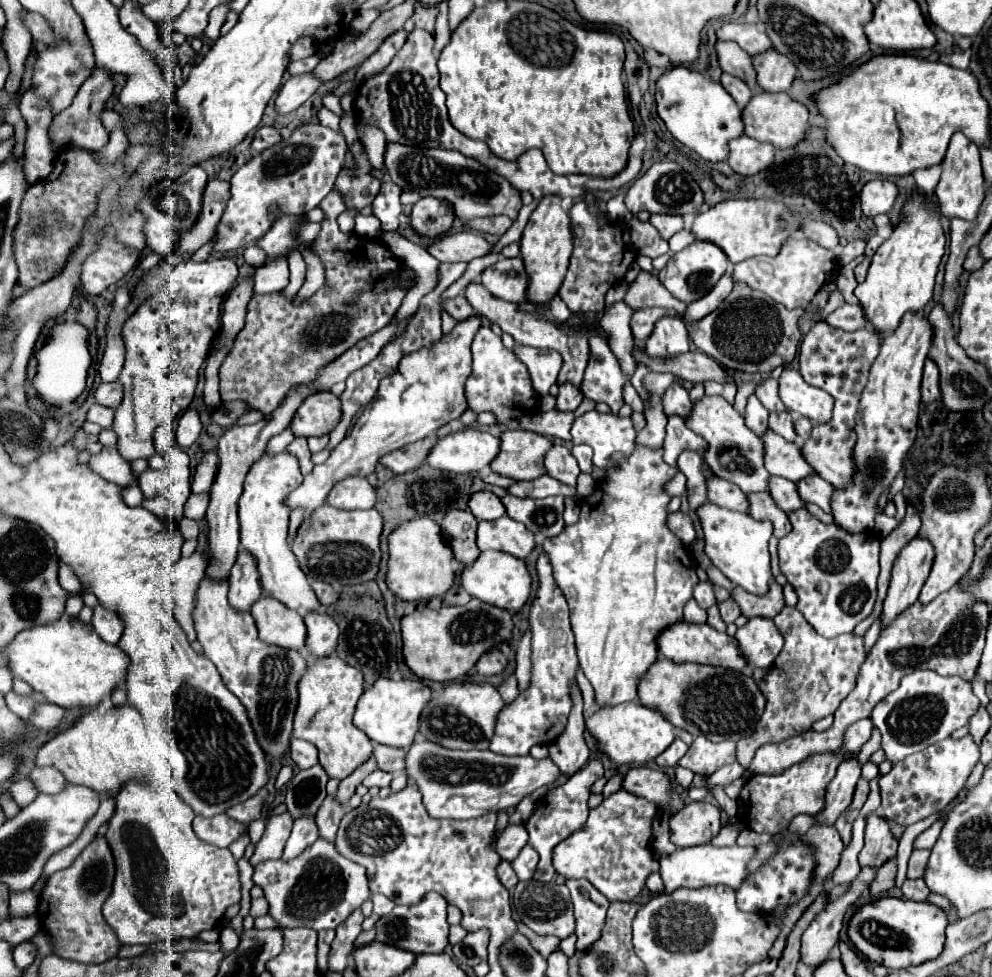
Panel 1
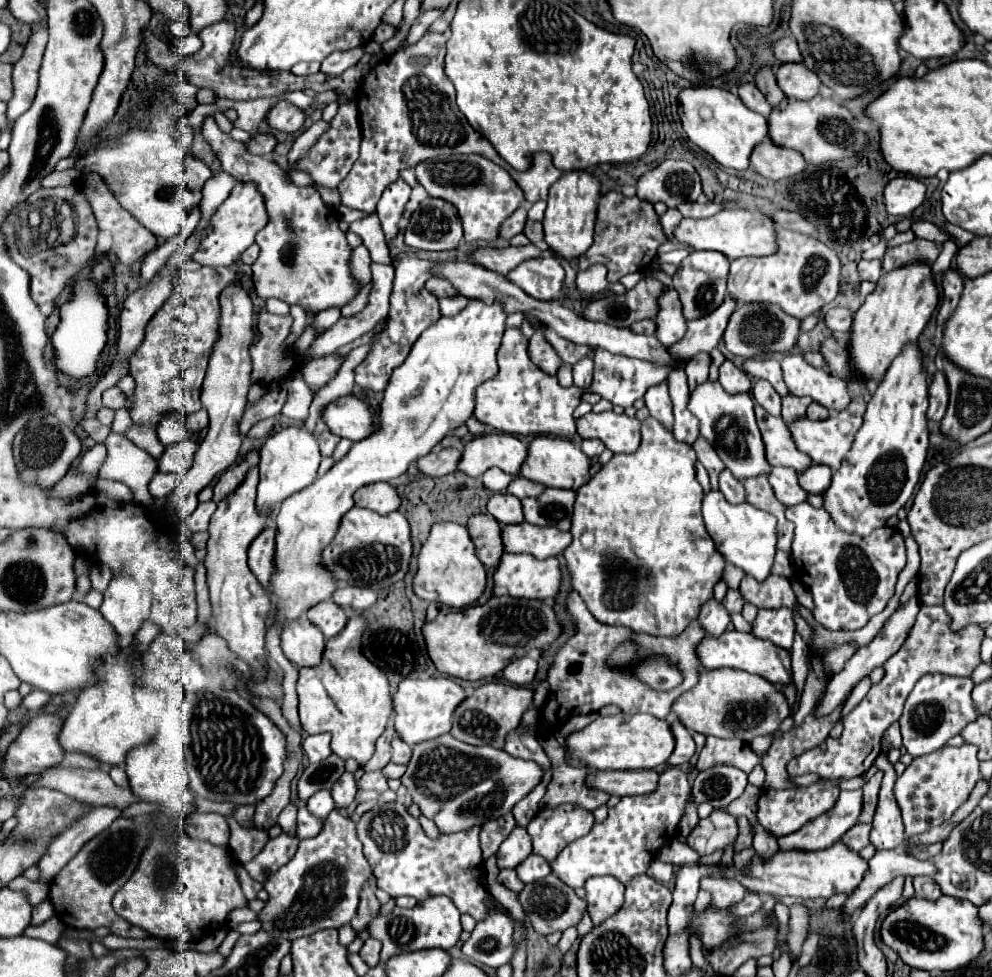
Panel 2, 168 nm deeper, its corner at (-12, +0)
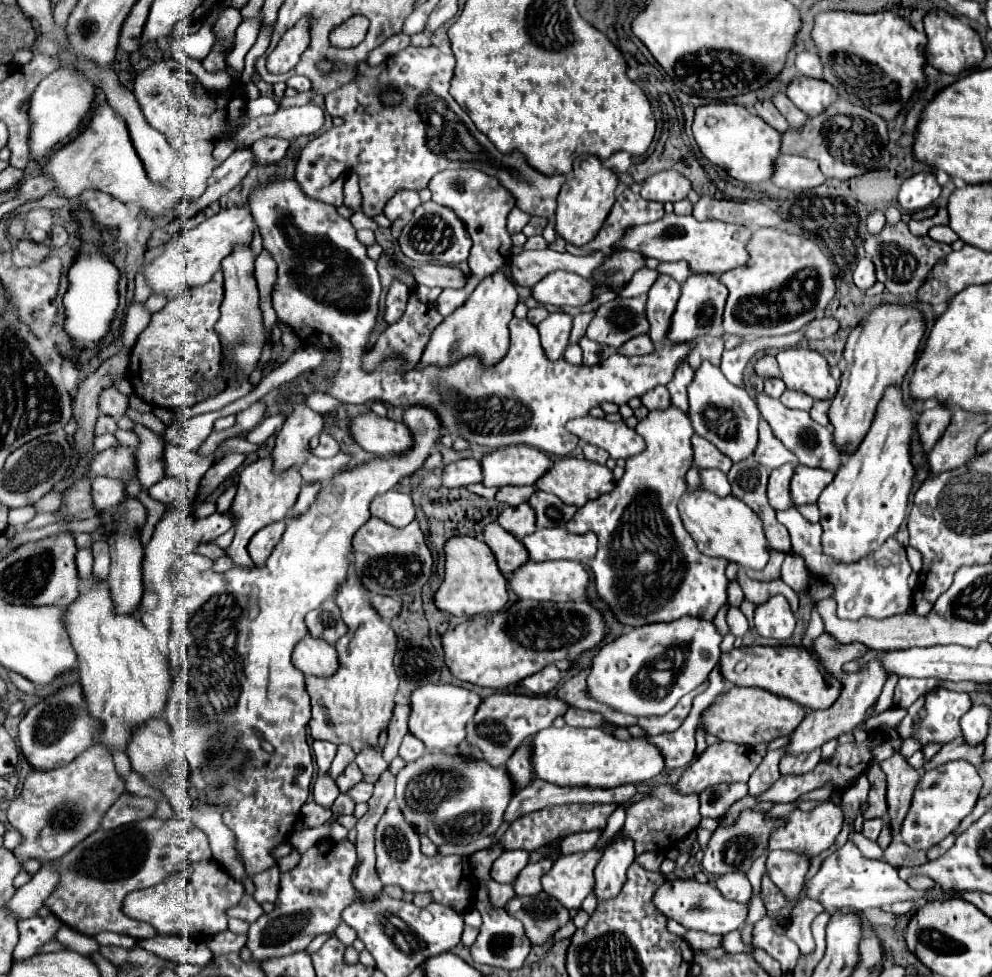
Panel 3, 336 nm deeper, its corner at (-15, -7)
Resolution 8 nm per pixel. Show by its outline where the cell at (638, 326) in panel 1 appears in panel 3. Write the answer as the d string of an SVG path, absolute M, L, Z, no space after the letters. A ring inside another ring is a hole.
M647 333L633 337L631 341L627 341L623 347L617 349L621 355L649 355L655 351L653 341L647 337Z

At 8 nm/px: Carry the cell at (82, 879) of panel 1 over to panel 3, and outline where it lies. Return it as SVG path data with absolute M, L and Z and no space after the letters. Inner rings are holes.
M149 817L111 831L95 831L57 861L61 875L59 887L45 905L65 925L89 937L95 937L101 931L123 933L137 941L155 937L157 933L151 925L123 915L121 903L125 895L135 889L153 887L169 873L182 871L187 868L187 863L203 859L211 859L207 835L195 825L185 827L185 821L179 819Z

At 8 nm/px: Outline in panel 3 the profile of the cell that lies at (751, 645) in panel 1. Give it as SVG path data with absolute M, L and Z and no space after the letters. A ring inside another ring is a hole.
M783 595L771 597L767 603L755 609L755 629L767 639L789 639L795 629L795 617Z

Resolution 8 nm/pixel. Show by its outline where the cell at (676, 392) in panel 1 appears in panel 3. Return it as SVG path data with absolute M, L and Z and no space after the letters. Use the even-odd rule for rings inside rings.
M699 337L695 341L695 349L691 351L691 357L687 359L691 363L691 369L695 371L701 361L711 361L715 367L721 365L721 353L723 353L723 339L721 337Z

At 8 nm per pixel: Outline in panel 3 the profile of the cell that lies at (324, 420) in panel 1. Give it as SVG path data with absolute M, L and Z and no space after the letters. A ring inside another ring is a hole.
M373 411L353 417L349 421L349 433L357 445L377 457L401 453L411 447L411 433L403 423L379 417Z

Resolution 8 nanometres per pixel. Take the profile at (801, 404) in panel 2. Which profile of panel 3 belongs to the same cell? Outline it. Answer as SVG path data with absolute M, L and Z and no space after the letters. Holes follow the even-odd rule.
M787 389L787 391L781 395L781 403L787 405L789 409L803 409L803 411L809 411L811 405L813 405L813 399L807 397L807 395L801 393L801 391L789 391L789 389Z

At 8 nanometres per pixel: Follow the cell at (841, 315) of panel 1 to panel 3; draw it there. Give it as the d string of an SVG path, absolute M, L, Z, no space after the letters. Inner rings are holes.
M819 317L819 319L811 321L811 325L807 325L805 337L807 339L825 339L825 337L833 337L837 331L839 331L839 321L835 317Z

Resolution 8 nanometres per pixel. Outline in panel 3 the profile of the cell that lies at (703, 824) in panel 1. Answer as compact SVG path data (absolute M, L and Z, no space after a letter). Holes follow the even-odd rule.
M745 809L737 821L733 825L725 825L725 827L719 827L709 843L707 843L707 849L703 851L703 869L713 873L713 875L725 875L725 873L733 873L733 871L741 871L741 873L747 873L751 869L751 863L763 853L763 849L767 847L767 839L769 839L769 833L773 827L781 825L779 819L773 819L773 821L765 821L761 813L755 813L755 811L749 811Z

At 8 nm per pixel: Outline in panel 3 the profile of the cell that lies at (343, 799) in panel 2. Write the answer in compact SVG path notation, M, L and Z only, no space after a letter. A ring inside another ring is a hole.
M351 763L351 765L337 777L337 785L339 785L339 791L341 791L341 793L347 793L347 791L353 789L359 781L363 781L363 773L361 773L361 769L359 769L355 763Z

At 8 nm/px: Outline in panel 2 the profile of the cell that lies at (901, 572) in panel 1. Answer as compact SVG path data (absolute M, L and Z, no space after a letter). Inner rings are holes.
M914 596L914 598L910 598L910 600L902 606L902 608L898 608L898 610L896 610L896 612L894 612L888 620L886 620L884 628L878 632L878 636L876 636L876 638L868 644L868 646L862 646L862 648L858 648L858 650L854 652L852 658L844 664L844 668L842 668L838 674L834 674L834 678L830 680L830 684L828 684L828 690L826 690L824 698L820 700L820 704L818 704L818 706L816 706L816 710L814 710L816 718L828 716L828 714L830 714L830 712L834 712L838 706L842 706L842 704L848 700L848 696L852 694L854 686L856 686L862 678L870 676L870 672L872 672L874 668L884 666L884 662L886 662L892 654L896 654L896 650L904 644L908 630L914 626L914 620L916 620L918 610L920 610L920 600Z

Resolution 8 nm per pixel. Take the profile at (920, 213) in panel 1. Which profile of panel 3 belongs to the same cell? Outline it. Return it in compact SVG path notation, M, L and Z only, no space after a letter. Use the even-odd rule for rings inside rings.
M881 303L879 307L875 307L869 315L863 317L863 321L849 333L847 345L845 345L845 359L847 359L847 369L841 375L841 383L839 383L839 391L837 397L831 403L829 409L829 419L831 419L831 427L835 433L835 441L837 445L845 447L847 453L855 451L857 445L861 443L861 439L865 437L865 433L871 427L871 421L875 417L875 409L883 397L883 391L889 385L899 385L907 373L907 369L915 363L917 357L917 347L919 341L925 333L925 317L919 309L911 309L905 303Z

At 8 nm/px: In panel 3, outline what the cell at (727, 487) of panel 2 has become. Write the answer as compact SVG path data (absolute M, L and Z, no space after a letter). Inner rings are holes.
M701 469L701 479L703 487L711 493L717 493L719 497L731 495L731 485L727 481L727 475L721 473L719 469Z

